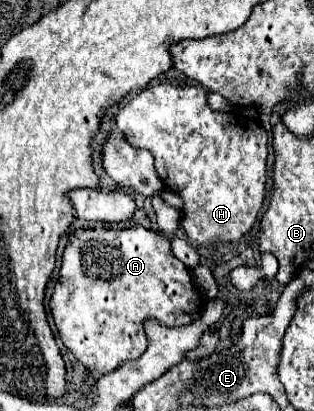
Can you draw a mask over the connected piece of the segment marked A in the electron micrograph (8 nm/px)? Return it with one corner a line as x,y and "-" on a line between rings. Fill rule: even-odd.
141,226
127,230
113,228
85,228
75,230
63,252
63,262
59,268
59,284
55,284
51,294
51,314
59,336
67,350
87,366
95,378
113,372
125,360
139,358
147,348
147,336
143,322
147,318
157,318
165,326
185,326
201,316
205,308
205,296
193,282
189,268
177,260
171,252
169,240

